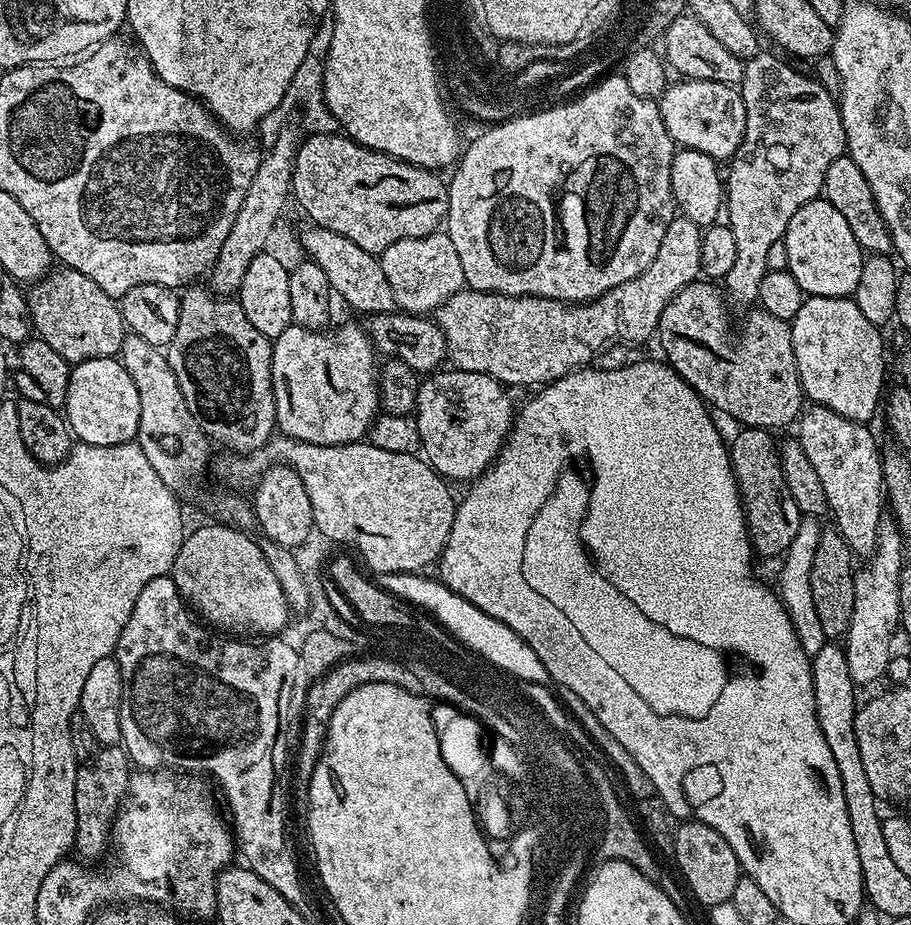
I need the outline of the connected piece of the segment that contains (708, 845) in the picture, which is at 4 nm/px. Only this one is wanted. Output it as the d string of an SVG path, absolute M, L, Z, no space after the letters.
M686 820L679 825L676 837L672 840L672 848L676 851L676 864L692 891L692 896L703 906L727 904L734 894L734 886L738 886L742 869L734 850L730 850L730 842L718 834L710 826L697 820Z

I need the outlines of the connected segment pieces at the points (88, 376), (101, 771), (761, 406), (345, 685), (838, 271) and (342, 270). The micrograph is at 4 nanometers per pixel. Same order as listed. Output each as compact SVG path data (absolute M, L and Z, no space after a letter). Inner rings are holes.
M90 358L73 367L70 374L70 390L66 390L66 402L62 409L73 437L81 444L94 446L118 446L133 443L138 434L140 407L138 390L130 374L119 359Z
M120 744L101 746L89 760L77 767L74 778L74 814L76 815L76 843L74 852L77 857L92 862L95 856L104 852L104 844L109 843L112 821L128 795L130 779L130 761L128 753ZM80 855L80 856L79 856ZM88 859L88 860L87 860Z
M701 278L693 284L687 284L662 310L658 329L658 341L664 351L663 359L672 365L672 369L703 398L704 403L717 413L725 412L733 416L740 426L745 428L765 428L775 430L792 425L803 411L804 395L794 358L791 325L761 308L749 311L744 320L744 329L740 332L740 341L732 341L732 328L728 325L729 305L726 296L715 283Z
M382 654L376 656L353 655L351 660L343 660L338 666L334 666L326 674L317 677L306 694L305 710L303 717L303 728L300 731L300 744L295 753L294 772L296 777L292 780L292 792L296 795L296 800L300 806L307 805L310 782L314 774L314 766L318 766L318 758L324 749L324 739L328 733L328 723L330 718L334 718L334 710L346 694L352 690L358 690L358 686L366 686L374 682L386 682L390 686L398 686L407 692L419 693L417 680L403 672L395 666L386 666L386 658Z
M823 198L812 200L794 218L790 218L790 226L786 226L784 235L786 246L787 272L802 286L805 297L825 296L826 298L848 298L858 286L858 278L862 278L862 266L866 256L859 242L854 238L846 218L830 206Z
M311 222L305 225L305 228L298 232L299 242L310 255L310 259L322 266L337 297L340 295L354 311L364 312L363 314L368 316L383 316L397 311L394 290L390 290L390 282L386 282L386 274L375 255L365 254L358 242L350 242L350 238L334 234L334 230L319 228Z

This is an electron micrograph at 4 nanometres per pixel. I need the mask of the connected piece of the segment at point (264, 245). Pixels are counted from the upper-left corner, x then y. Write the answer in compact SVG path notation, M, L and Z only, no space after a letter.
M284 126L275 133L273 139L275 140L268 152L266 150L261 157L258 170L251 179L250 190L246 190L246 198L242 198L242 206L238 210L234 226L226 242L222 242L222 250L210 269L210 277L212 276L210 288L217 294L239 293L240 283L246 274L246 266L250 266L256 255L269 247L278 228L276 219L279 218L280 211L287 206L288 200L290 204L293 162L299 148L300 134Z

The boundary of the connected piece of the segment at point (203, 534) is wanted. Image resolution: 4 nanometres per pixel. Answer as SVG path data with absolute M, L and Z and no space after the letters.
M216 522L212 524L191 531L180 547L170 573L180 596L209 625L214 624L212 626L221 631L248 638L281 633L278 631L290 617L290 609L285 591L266 562L259 543L239 529Z

